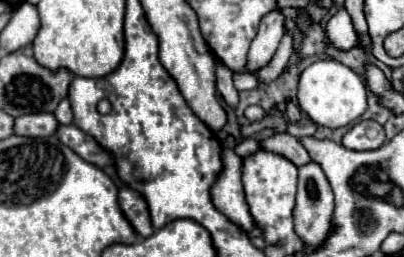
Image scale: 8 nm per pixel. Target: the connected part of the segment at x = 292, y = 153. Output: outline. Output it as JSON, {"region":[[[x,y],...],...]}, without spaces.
{"region":[[[277,133],[277,135],[271,135],[269,139],[259,140],[260,145],[263,145],[265,151],[271,151],[271,153],[277,153],[285,159],[289,159],[295,167],[301,167],[305,163],[309,163],[309,153],[305,151],[305,147],[299,143],[297,137],[293,135],[287,135],[287,133]]]}

